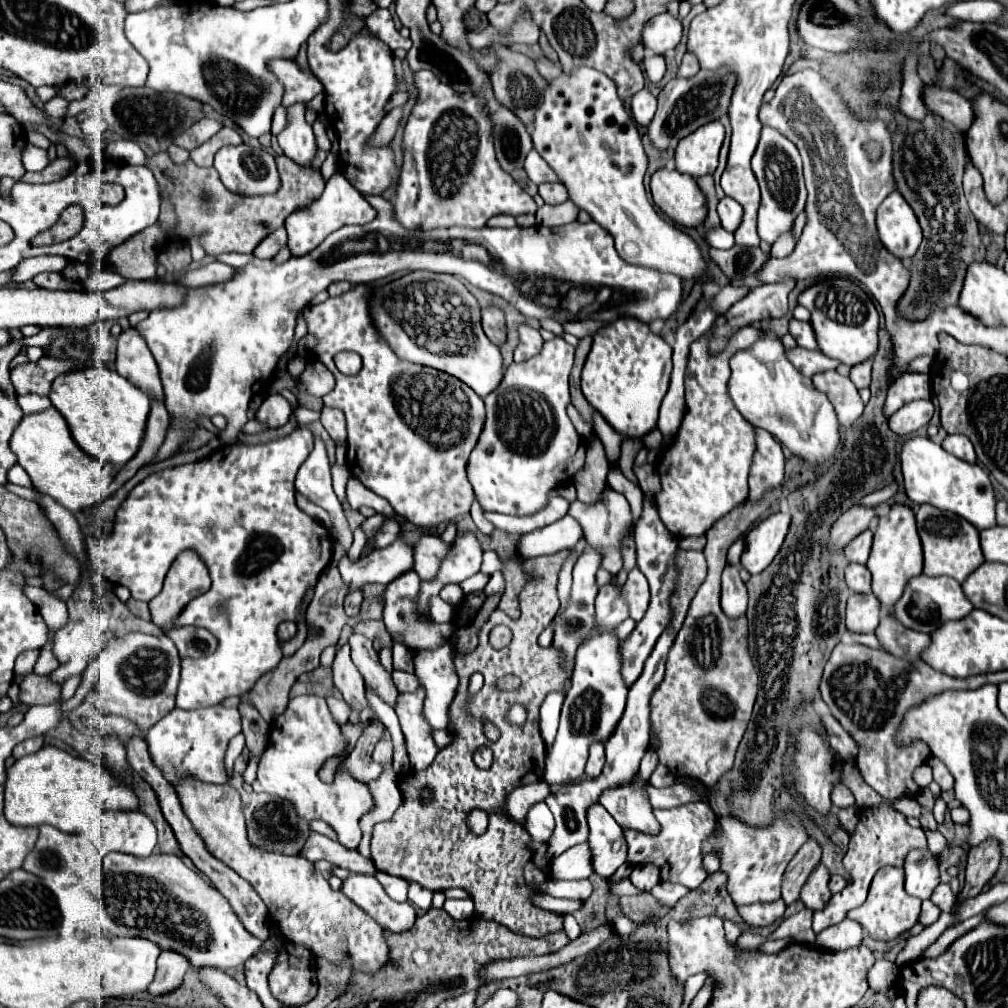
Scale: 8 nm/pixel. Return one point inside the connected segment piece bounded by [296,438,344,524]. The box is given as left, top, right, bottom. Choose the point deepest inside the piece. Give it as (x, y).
(314, 481)

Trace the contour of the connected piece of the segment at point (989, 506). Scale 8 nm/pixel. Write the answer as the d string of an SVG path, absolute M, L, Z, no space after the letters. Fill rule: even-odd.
M912 436L902 444L900 450L900 466L904 476L906 494L910 500L918 504L932 504L940 510L956 512L968 522L976 524L978 530L996 526L994 518L994 490L990 486L988 474L980 464L968 464L960 458L948 454L940 444L932 442L928 436Z

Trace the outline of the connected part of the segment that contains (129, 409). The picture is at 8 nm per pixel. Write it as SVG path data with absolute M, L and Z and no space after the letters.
M104 366L64 372L52 382L50 400L66 418L76 444L94 458L114 466L124 466L140 450L150 412L150 398L118 372Z

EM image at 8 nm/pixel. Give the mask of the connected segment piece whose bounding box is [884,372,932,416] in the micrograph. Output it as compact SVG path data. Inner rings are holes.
M902 372L888 390L884 412L886 416L890 416L910 400L920 400L920 398L930 398L930 396L932 394L930 394L930 376L928 374Z

